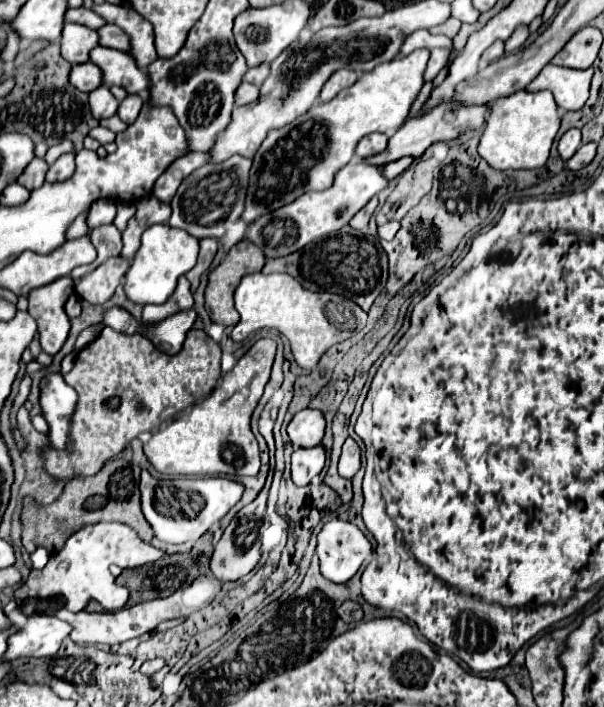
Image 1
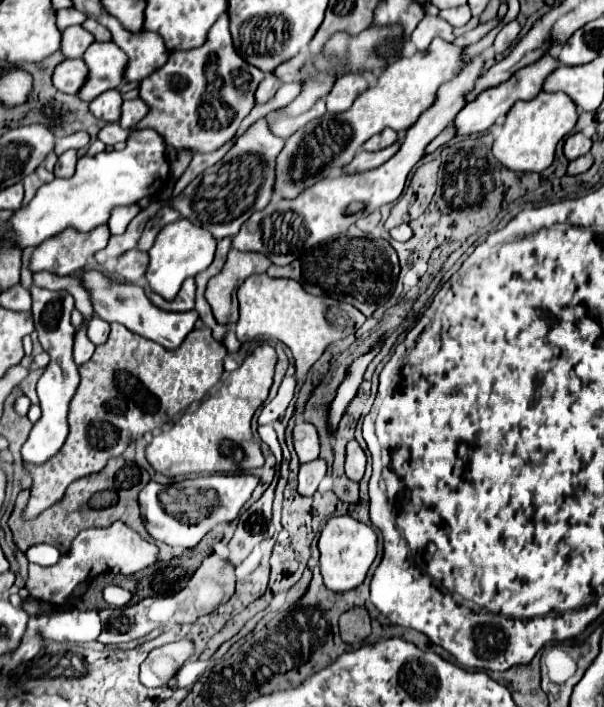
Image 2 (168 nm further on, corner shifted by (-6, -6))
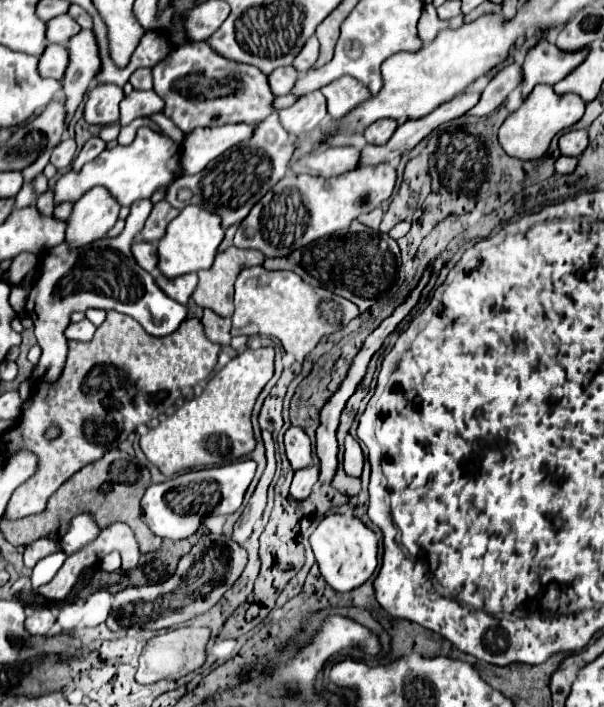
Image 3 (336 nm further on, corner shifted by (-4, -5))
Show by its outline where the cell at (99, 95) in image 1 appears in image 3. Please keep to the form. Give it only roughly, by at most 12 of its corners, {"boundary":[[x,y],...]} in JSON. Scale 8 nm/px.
{"boundary":[[116,84],[88,92],[84,120],[108,126],[118,122],[124,92]]}

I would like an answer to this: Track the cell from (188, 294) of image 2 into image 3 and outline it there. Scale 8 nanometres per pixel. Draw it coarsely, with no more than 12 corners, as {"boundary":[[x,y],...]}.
{"boundary":[[156,274],[158,284],[172,300],[186,304],[198,282],[196,274],[170,280]]}

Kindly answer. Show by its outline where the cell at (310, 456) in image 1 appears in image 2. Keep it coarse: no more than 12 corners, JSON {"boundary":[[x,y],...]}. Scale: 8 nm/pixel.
{"boundary":[[324,459],[302,463],[298,473],[298,493],[306,497],[324,475]]}

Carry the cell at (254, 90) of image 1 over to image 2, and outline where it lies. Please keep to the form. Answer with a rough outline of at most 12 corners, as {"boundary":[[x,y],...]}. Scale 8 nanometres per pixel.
{"boundary":[[266,73],[256,89],[256,103],[266,103],[280,81]]}

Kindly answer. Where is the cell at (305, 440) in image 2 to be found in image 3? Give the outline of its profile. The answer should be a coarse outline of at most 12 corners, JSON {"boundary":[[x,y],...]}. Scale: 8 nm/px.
{"boundary":[[302,428],[284,434],[286,458],[292,470],[312,462],[312,444]]}

